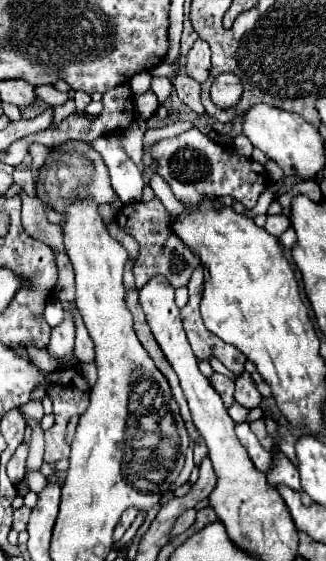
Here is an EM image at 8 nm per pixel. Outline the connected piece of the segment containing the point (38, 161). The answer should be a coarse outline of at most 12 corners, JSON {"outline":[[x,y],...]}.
{"outline":[[31,144],[29,156],[33,162],[33,180],[45,166],[49,152],[55,148]]}

